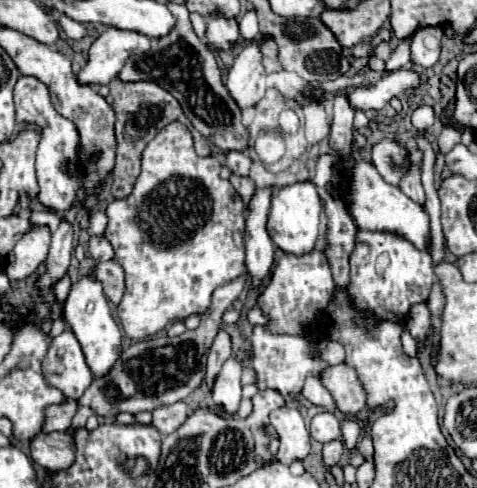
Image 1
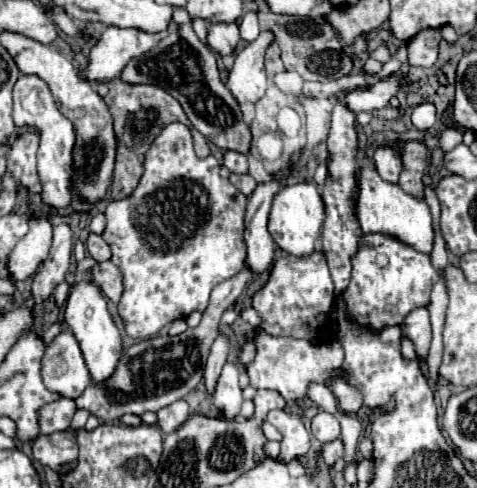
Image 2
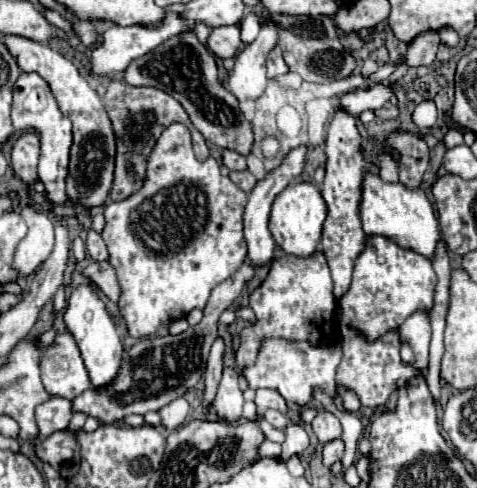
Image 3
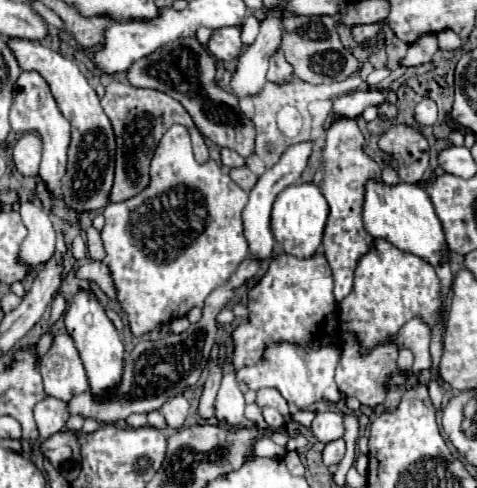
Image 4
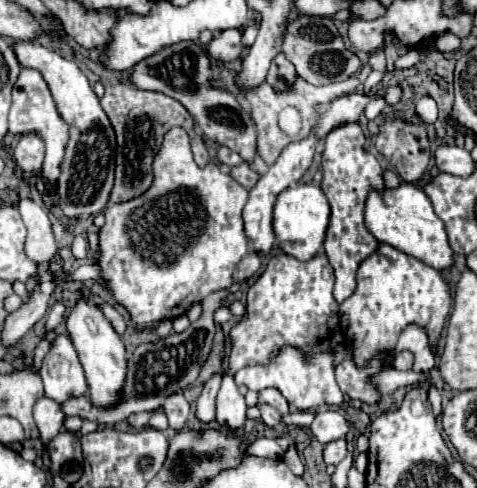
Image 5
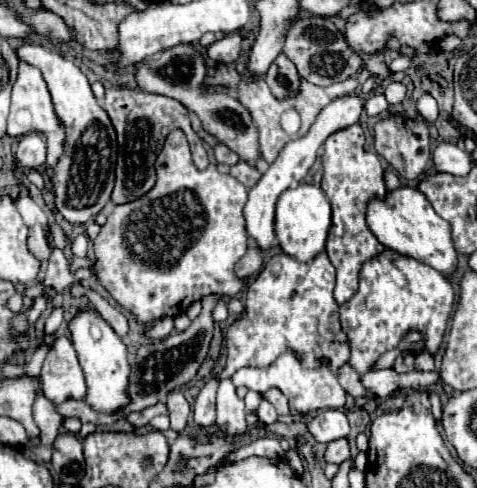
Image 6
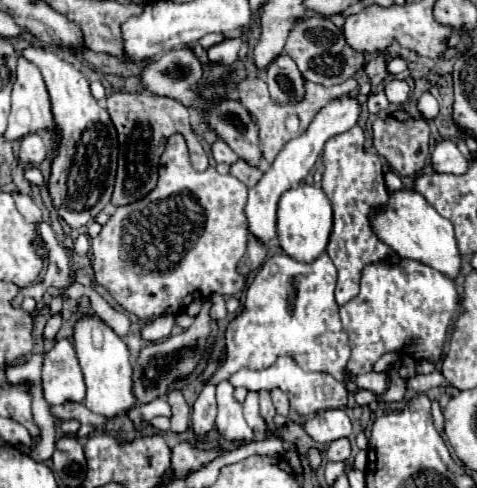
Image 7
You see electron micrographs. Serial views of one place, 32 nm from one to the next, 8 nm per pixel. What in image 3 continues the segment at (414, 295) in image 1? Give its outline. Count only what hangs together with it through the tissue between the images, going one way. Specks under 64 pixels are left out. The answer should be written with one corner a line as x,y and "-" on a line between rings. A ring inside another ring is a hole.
370,236
366,242
364,252
356,258
356,266
354,266
354,278
352,278
352,286
346,292
346,296
340,300
340,308
342,308
342,322
354,330
358,330
366,342
374,342
378,338
382,338
386,332
390,330
398,330
398,326
402,326
402,322
412,316
414,312
422,310
426,314
430,314
432,306
434,306
434,290
436,290
436,272
432,268
432,262
412,250
404,250
398,244
394,244
392,240
384,238
384,236

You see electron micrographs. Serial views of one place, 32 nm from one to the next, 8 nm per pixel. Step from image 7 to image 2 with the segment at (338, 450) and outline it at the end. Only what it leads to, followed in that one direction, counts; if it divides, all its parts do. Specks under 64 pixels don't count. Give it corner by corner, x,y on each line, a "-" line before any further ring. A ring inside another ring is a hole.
342,440
326,442
324,448
322,448
322,456
324,456
324,464
326,464
326,466
334,466
334,462
342,458
342,454
344,454
344,444
342,444

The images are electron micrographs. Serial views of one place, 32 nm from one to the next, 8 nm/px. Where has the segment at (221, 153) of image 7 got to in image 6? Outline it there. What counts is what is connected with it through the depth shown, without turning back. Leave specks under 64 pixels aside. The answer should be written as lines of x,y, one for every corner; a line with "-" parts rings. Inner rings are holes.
216,144
214,146
214,156
216,156
216,162
224,162
228,166
232,166
232,164
236,164
240,160
238,154
232,152
226,144

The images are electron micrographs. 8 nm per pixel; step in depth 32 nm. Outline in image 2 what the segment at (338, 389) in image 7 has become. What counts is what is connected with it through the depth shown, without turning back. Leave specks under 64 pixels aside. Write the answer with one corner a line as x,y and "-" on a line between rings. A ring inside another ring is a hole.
258,332
256,346
258,346
256,360
246,368
248,378
250,378
250,386
276,390
286,400
294,400
294,402
302,402
308,398
308,384
310,382
320,382
324,386
330,386
334,370
344,360
344,350
340,348
340,342
314,346
308,340
268,336
264,332

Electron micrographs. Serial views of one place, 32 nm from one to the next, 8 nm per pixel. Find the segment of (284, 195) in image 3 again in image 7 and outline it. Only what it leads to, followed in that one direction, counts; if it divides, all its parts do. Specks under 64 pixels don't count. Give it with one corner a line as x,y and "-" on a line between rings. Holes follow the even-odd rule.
300,184
280,198
278,206
278,240
282,250
298,262
314,262
328,246
332,232
332,204
322,188

